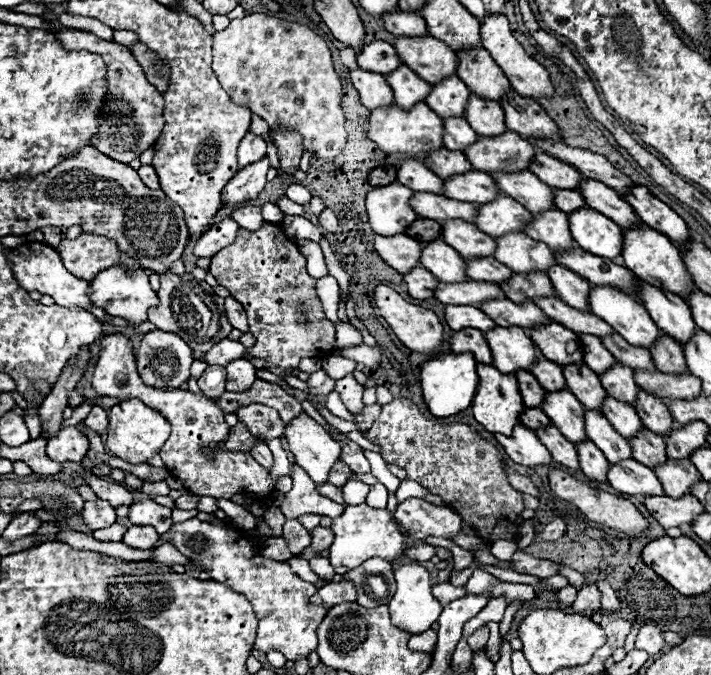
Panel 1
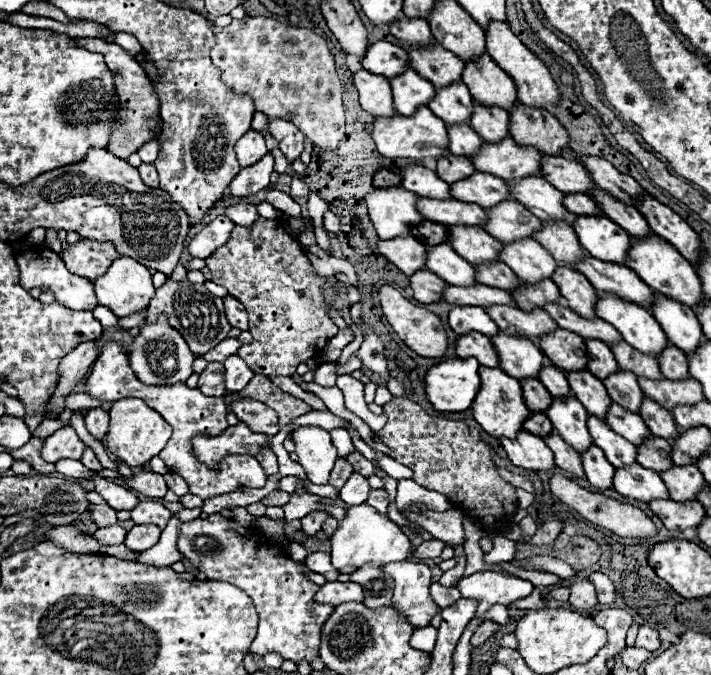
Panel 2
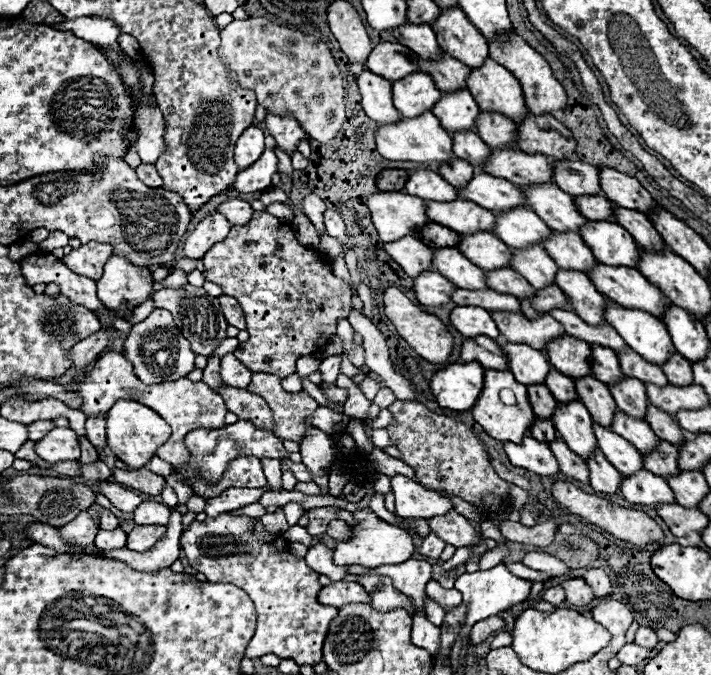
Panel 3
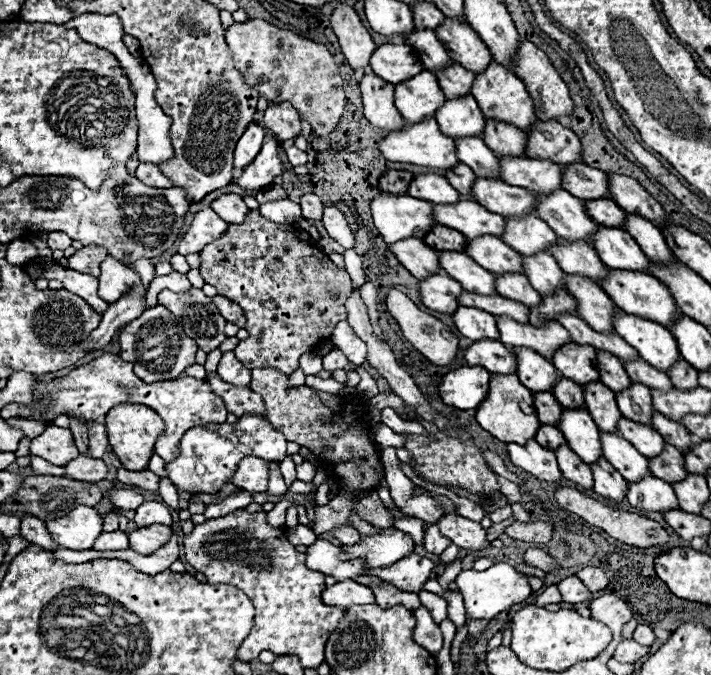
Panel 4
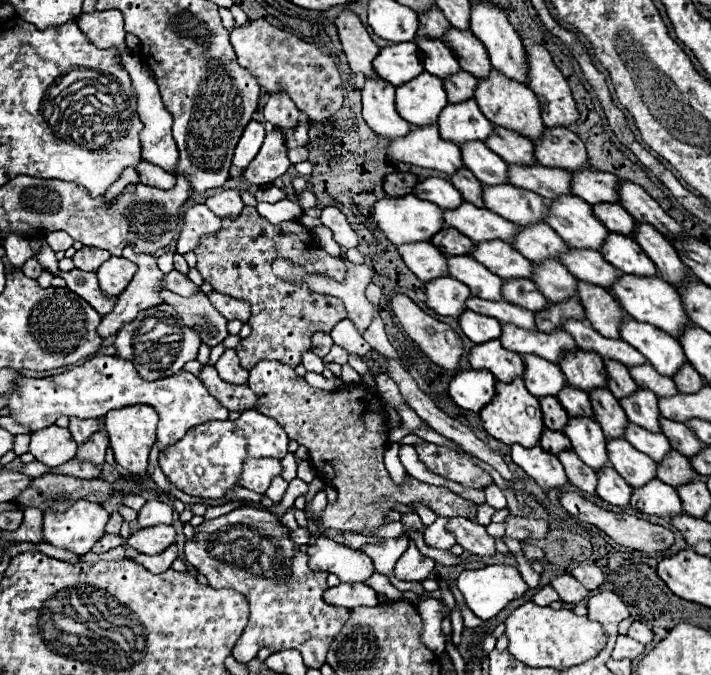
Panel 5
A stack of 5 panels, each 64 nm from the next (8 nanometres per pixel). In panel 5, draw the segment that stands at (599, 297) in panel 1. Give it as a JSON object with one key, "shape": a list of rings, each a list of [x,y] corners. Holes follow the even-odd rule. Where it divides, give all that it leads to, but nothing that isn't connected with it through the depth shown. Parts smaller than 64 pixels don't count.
{"shape":[[[628,318],[620,324],[620,336],[624,342],[642,352],[648,364],[664,376],[674,376],[674,372],[686,362],[680,342],[652,324]]]}

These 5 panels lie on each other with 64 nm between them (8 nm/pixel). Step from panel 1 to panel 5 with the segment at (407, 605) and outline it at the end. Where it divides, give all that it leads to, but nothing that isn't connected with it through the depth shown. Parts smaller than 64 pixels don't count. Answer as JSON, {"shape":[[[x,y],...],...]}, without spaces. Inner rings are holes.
{"shape":[[[410,542],[408,550],[402,554],[402,558],[396,562],[394,566],[394,576],[398,580],[404,580],[404,582],[422,582],[428,578],[428,574],[432,572],[434,568],[434,560],[432,558],[426,558],[418,552],[416,544]]]}

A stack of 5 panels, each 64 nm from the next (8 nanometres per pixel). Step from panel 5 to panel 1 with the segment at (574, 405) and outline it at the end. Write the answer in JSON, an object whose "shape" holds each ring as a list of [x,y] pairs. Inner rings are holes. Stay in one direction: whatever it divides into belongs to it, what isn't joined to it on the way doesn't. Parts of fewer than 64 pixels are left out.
{"shape":[[[538,356],[536,362],[532,364],[532,370],[530,370],[536,380],[540,382],[540,386],[548,392],[556,392],[556,390],[562,390],[566,388],[564,386],[564,376],[562,376],[562,368],[548,362],[544,356]]]}

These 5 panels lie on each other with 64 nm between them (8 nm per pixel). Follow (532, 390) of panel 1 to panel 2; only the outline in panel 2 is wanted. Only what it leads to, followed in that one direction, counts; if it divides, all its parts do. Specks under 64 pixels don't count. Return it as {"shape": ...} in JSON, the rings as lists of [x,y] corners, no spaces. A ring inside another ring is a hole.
{"shape":[[[522,378],[520,384],[526,406],[532,412],[544,412],[552,404],[552,396],[548,394],[548,390],[544,390],[544,386],[540,386],[540,382],[536,382],[536,378]]]}

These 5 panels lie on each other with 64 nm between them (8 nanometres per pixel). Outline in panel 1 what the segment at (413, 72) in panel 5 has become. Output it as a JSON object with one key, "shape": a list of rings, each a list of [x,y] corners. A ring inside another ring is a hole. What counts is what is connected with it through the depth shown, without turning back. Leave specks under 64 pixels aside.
{"shape":[[[374,40],[374,42],[364,44],[364,48],[356,54],[356,62],[364,70],[388,74],[396,70],[396,64],[400,64],[400,58],[392,44],[384,40]]]}

